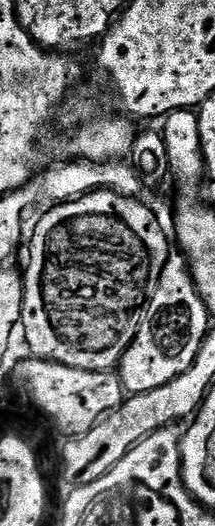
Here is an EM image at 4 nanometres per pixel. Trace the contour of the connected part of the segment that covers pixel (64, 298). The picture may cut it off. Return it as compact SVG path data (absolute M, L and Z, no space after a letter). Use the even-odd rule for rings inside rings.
M98 189L95 193L87 193L84 197L74 197L72 201L54 204L41 217L41 222L33 229L33 242L29 245L29 266L23 269L23 292L25 298L21 304L20 328L25 329L25 341L34 358L42 361L58 361L67 367L75 367L92 373L113 371L120 366L125 349L131 347L142 318L136 317L137 309L144 310L147 302L154 296L155 286L163 267L171 252L171 237L165 234L161 221L137 197L124 197L111 189Z

